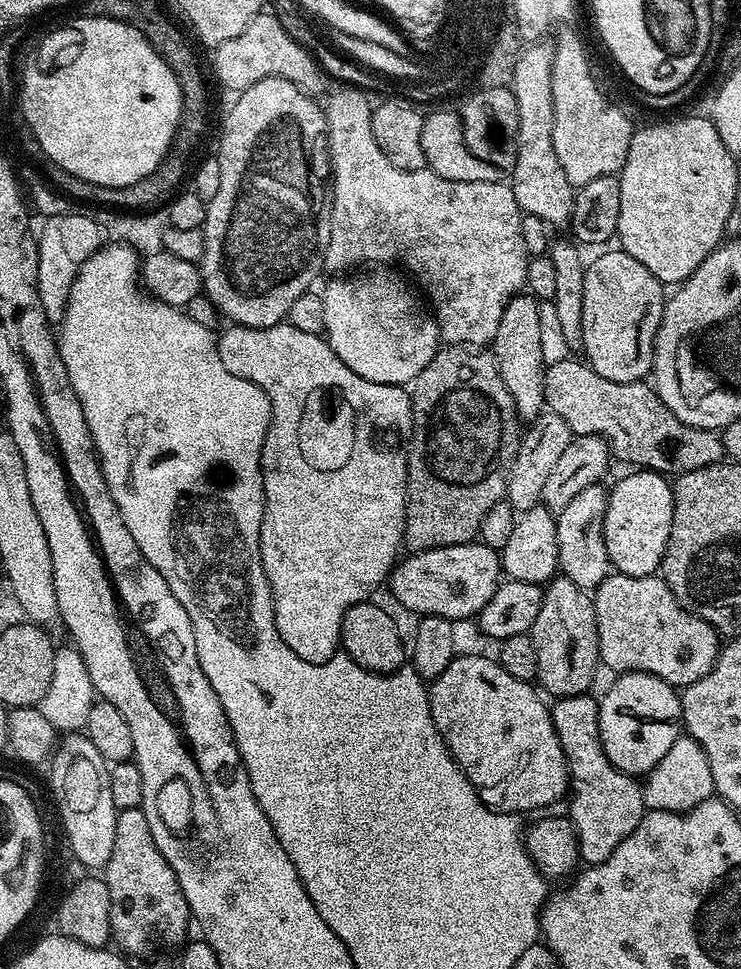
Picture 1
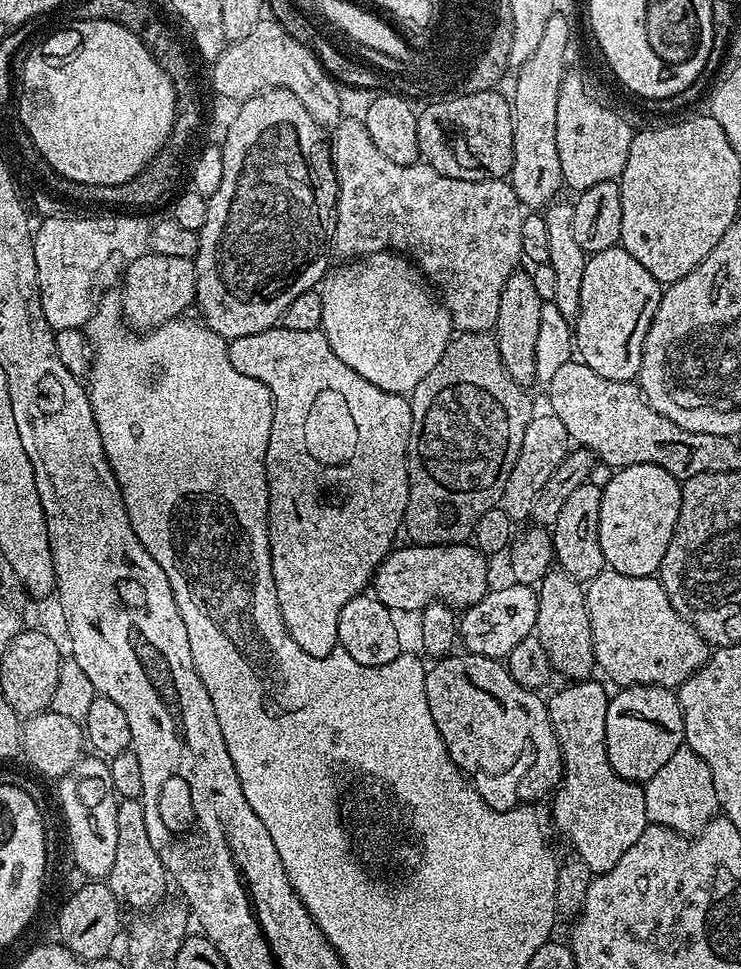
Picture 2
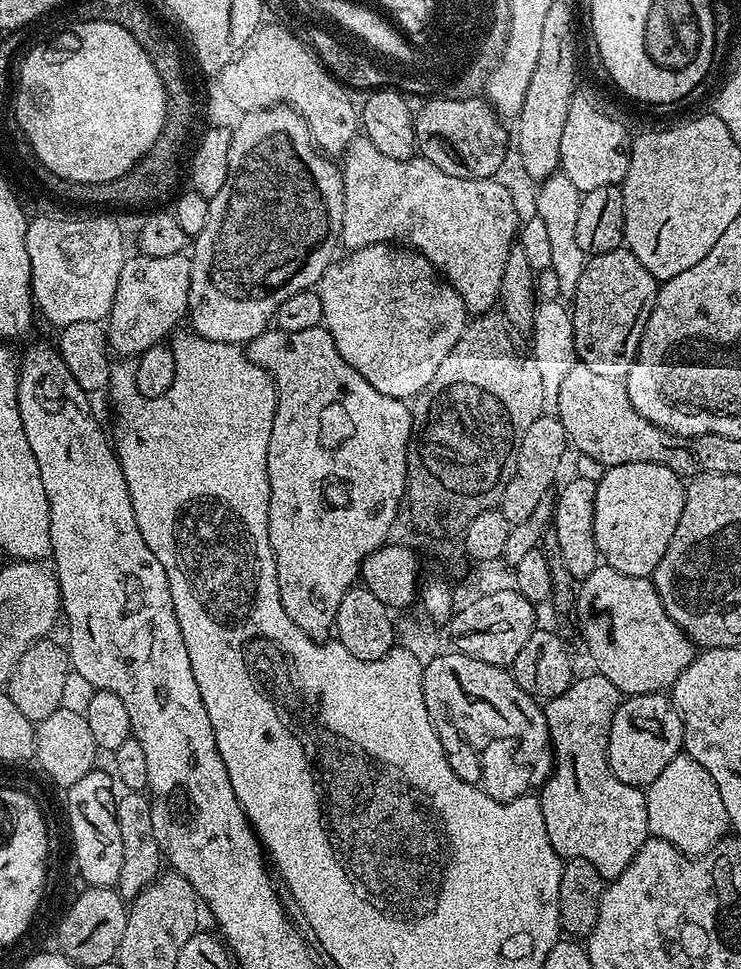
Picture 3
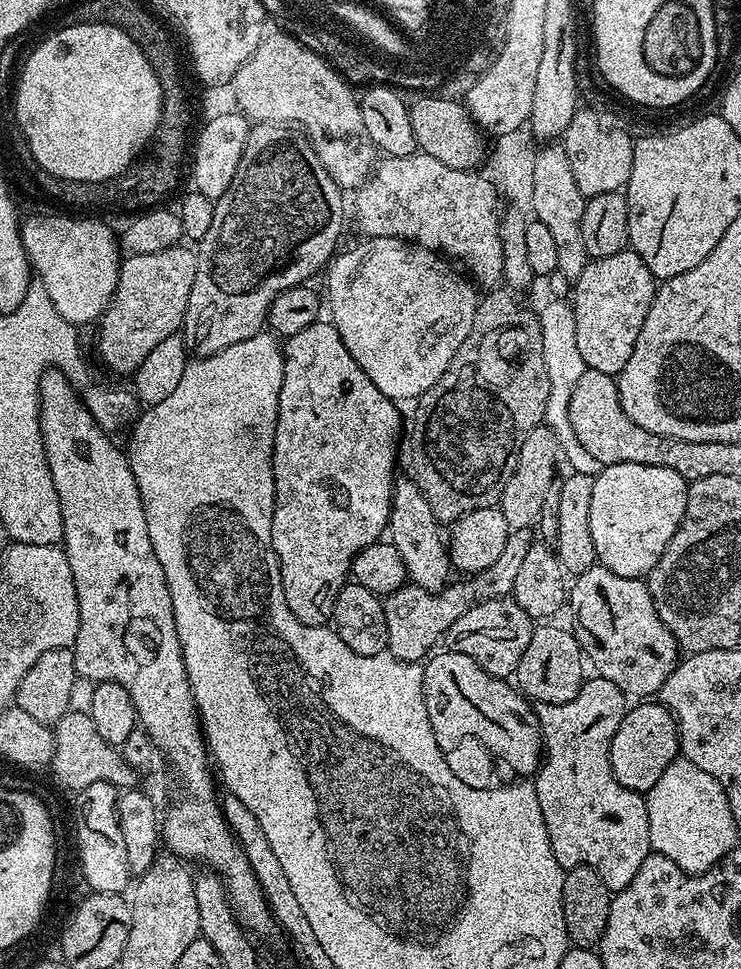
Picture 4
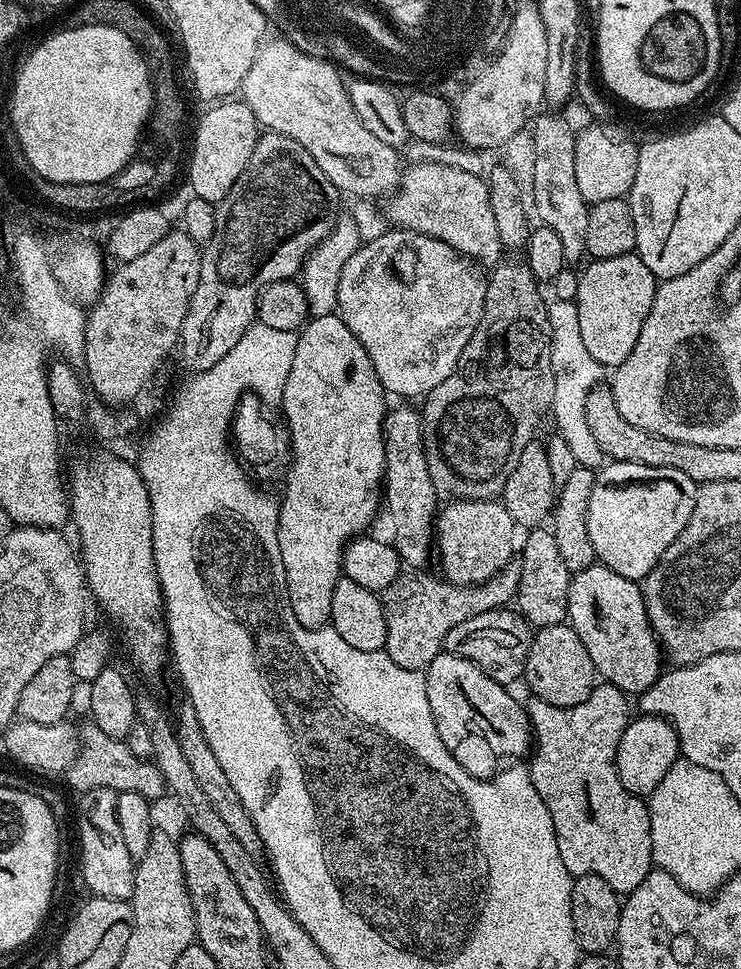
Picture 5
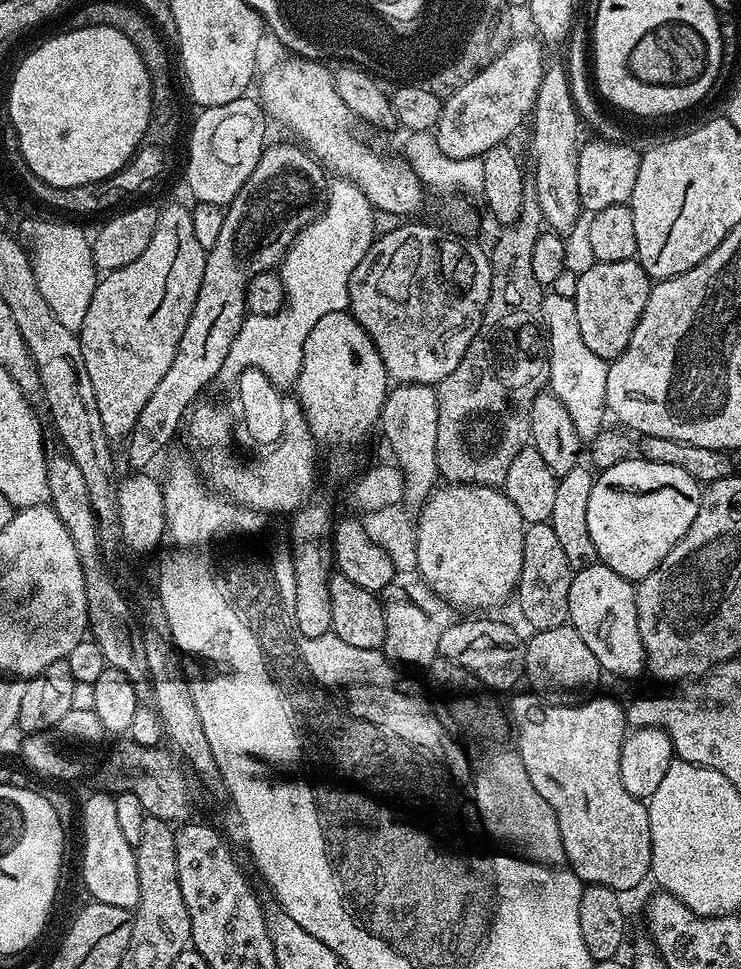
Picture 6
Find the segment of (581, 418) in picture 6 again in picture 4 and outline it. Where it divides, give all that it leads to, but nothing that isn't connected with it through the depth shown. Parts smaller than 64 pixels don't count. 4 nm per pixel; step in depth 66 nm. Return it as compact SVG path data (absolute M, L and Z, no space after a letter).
M568 300L547 303L538 308L542 330L542 358L546 358L546 375L550 378L550 394L546 397L543 423L554 430L560 443L563 459L568 459L569 469L595 478L601 470L598 458L593 458L578 442L574 426L570 424L570 394L578 386L578 378L585 372L584 359L578 351L578 333L574 330L574 310Z

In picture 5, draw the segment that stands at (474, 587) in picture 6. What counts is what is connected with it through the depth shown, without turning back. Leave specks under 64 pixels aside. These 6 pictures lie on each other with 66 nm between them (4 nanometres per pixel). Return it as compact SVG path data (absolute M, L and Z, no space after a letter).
M499 499L453 500L435 518L434 548L439 554L443 579L449 584L483 584L513 559L512 535L518 532Z

